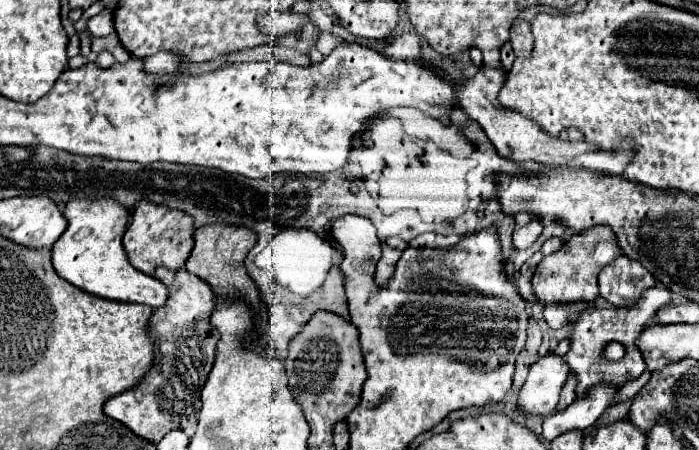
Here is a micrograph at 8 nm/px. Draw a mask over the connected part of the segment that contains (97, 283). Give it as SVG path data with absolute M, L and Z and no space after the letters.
M84 198L68 200L64 216L68 220L68 228L52 248L52 264L64 280L106 300L138 302L152 308L166 304L168 288L154 276L136 270L126 258L122 236L128 228L128 208L112 202L112 198Z

